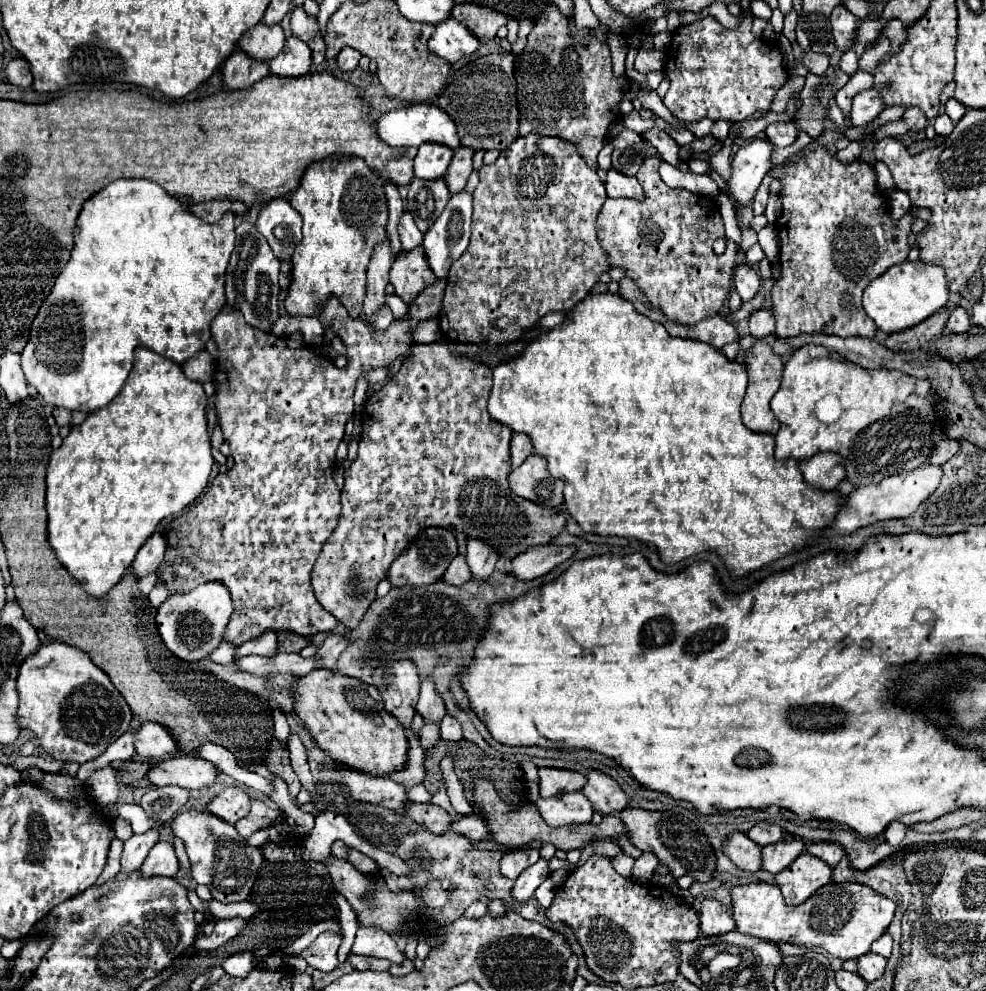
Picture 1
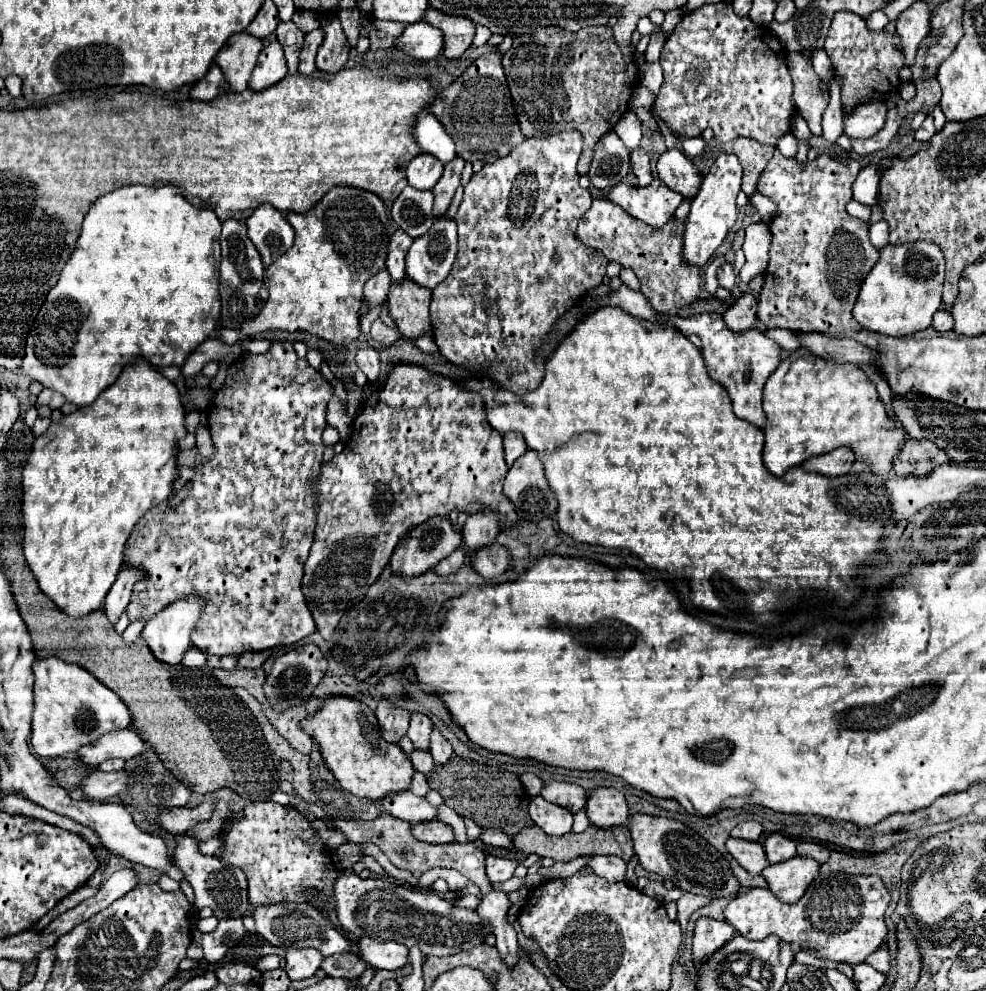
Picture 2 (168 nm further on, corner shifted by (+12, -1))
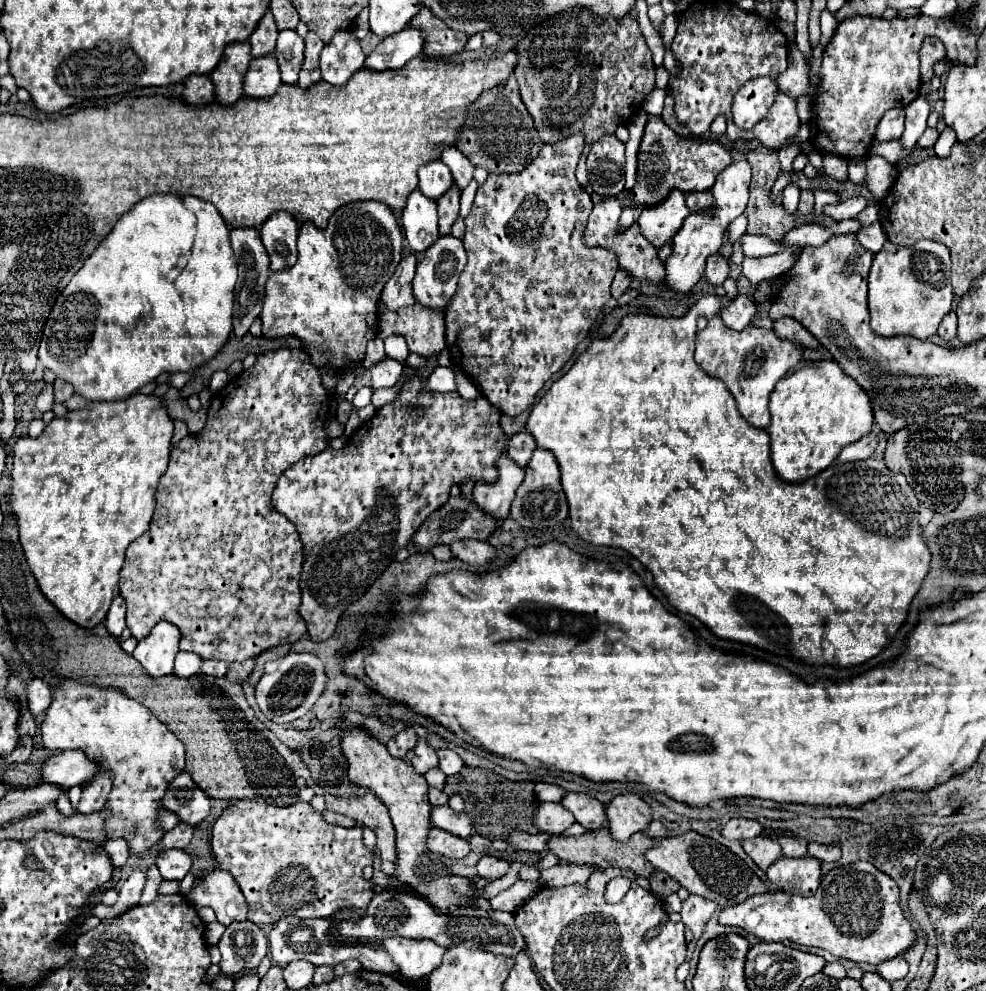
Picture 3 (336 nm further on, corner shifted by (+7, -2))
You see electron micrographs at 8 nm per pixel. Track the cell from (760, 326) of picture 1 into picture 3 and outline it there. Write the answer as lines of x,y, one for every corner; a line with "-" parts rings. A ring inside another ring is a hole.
738,294
734,302
730,302
720,312
720,318
724,320
724,324
732,330
742,330
754,320
754,316
756,316
756,304
752,302
750,296
744,296
744,294

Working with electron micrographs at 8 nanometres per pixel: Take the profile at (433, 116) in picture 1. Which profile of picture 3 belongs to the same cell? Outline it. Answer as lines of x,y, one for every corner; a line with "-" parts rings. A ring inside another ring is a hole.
448,148
442,152
442,162
450,168
454,186
458,186
458,190
464,190
472,180
472,172
474,172
474,166
468,162
468,158
458,148

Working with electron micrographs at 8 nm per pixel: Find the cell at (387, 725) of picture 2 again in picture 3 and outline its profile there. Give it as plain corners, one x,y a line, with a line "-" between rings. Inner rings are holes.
408,728
408,730
400,732
398,736
394,736
386,746
388,746
388,752
390,752
392,756
396,756
396,758
406,758
408,752
416,746
416,742
418,742
416,732
414,732
412,728

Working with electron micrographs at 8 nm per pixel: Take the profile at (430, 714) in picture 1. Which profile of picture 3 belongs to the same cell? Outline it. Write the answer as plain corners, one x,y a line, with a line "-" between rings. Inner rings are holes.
420,740
414,748
414,754
412,754
412,760
410,760
412,768
418,772
418,774
426,774
430,768
436,768
438,766
438,756
436,756
436,750
428,746
426,740

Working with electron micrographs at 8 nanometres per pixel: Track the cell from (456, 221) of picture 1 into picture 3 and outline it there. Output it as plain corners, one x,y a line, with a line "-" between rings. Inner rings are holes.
440,236
426,252
424,252
424,260
418,264
416,268
416,276
414,276
414,298
420,306
426,306
430,310
446,310
448,300
452,298
452,294
456,292
458,286
458,276
462,274
466,266
466,252
462,246
462,240
454,238
454,236

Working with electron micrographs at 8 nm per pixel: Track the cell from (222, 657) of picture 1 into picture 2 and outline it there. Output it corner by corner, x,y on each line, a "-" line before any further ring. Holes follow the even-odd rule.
191,647
189,653
185,653
185,657
183,657
181,663
187,665
187,667
203,667
207,663
207,653
203,653
197,647

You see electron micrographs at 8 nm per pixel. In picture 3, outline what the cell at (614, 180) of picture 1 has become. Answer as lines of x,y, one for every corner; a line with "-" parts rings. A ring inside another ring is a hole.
672,190
668,200
664,200
660,206
642,208
638,226
642,230
642,236
656,250
660,250
680,230
680,226
688,214
690,214
690,210
684,202
684,194
680,190

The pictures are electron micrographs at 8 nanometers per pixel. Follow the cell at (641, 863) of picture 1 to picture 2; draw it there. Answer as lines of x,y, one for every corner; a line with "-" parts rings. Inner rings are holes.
597,855
597,857
593,857
593,859
587,863
587,867
589,867
595,875
607,879
609,883
627,881
627,879
625,879
627,863
625,863
621,857
605,857
605,855

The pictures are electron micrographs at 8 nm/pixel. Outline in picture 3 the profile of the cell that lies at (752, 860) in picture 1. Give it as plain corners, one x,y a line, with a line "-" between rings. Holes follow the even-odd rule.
752,838
752,840
744,840
742,848
746,850
746,854
758,864
760,870
768,870
770,864
774,864
778,858
782,858
782,850
780,844
772,838

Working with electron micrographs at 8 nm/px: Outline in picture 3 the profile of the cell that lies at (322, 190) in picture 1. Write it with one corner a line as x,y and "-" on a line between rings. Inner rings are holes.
374,200
340,206
330,216
326,230
304,224
298,234
298,262
284,272
274,272
266,282
266,298
260,312
262,334
266,338
300,338
316,368
328,366
342,372
346,364
364,360
368,340
376,338
376,294
382,294
382,288
402,260
402,248
404,236
392,210

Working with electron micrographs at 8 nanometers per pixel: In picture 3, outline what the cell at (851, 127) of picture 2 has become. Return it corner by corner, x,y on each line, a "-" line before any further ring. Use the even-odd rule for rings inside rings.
894,108
894,110
888,110
884,114
884,118
880,120
880,124
876,128
876,140
878,142
896,140
902,136
902,132
904,132
904,110

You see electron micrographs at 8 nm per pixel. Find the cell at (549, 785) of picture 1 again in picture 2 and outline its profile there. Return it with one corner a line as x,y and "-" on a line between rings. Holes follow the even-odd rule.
549,781
541,789
541,797
547,799
547,801
551,801
551,803
563,805
563,807
571,809
573,813
577,813
579,809
585,807
587,791
583,787
579,787
579,785
573,785
573,783

